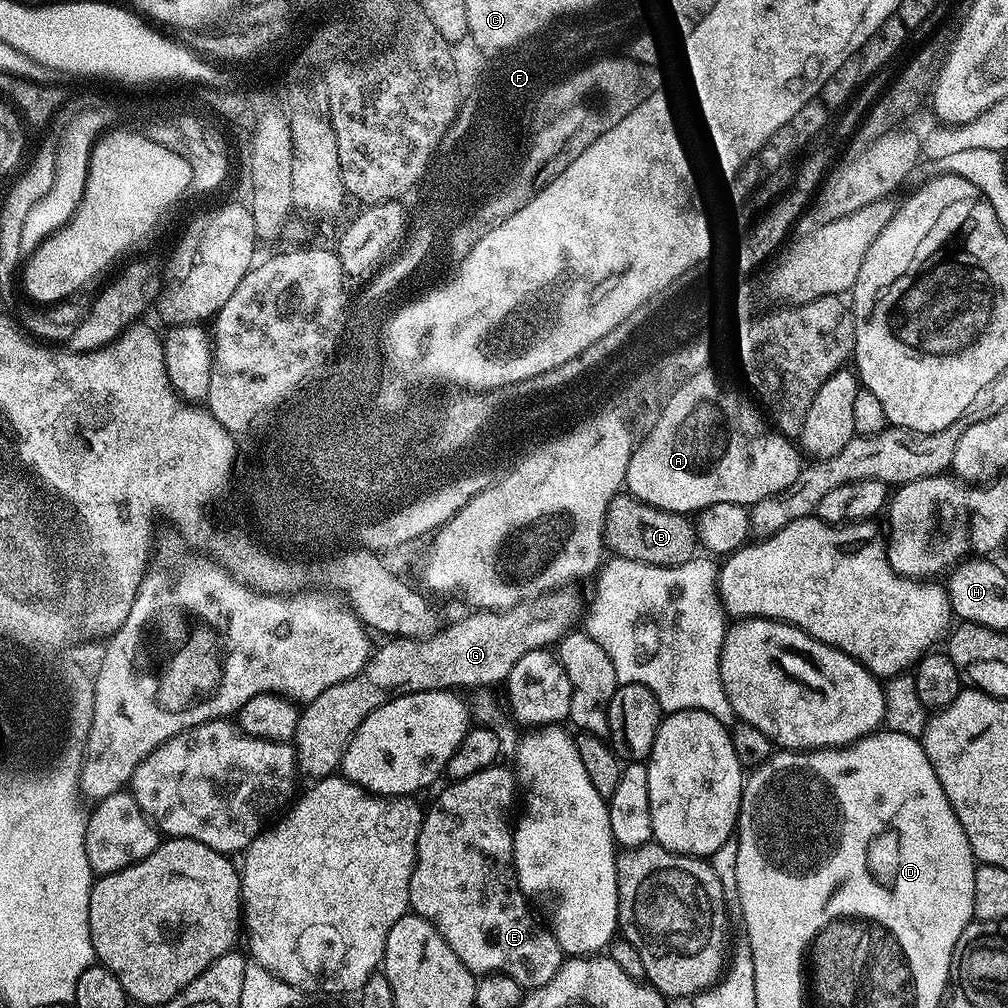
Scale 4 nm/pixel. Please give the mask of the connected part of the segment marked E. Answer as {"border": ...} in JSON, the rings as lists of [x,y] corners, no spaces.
{"border":[[[500,767],[478,770],[478,774],[470,774],[470,778],[451,781],[447,785],[449,788],[442,789],[436,801],[426,808],[416,843],[408,906],[415,915],[430,921],[440,931],[450,950],[454,950],[477,977],[501,972],[503,976],[514,978],[521,988],[531,990],[546,986],[546,982],[558,974],[566,954],[558,946],[552,929],[542,926],[537,913],[530,907],[529,897],[518,886],[512,853],[514,824],[511,819],[508,821],[512,803],[516,800],[518,776],[511,767]]]}

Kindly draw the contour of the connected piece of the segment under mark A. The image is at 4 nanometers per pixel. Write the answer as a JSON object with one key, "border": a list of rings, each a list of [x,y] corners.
{"border":[[[710,371],[696,372],[677,383],[663,403],[652,428],[633,447],[626,488],[643,504],[685,514],[698,514],[704,508],[714,506],[714,502],[751,506],[762,498],[770,498],[786,490],[786,486],[791,486],[794,478],[798,478],[802,467],[801,449],[784,433],[770,426],[751,399],[748,401],[742,393],[727,388]]]}

